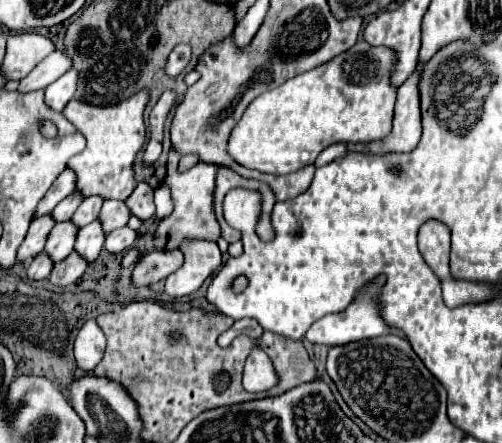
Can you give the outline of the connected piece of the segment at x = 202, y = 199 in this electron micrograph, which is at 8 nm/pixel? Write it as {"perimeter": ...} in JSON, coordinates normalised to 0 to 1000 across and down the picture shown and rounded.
{"perimeter":[[[341,332],[335,345],[329,418],[341,427],[345,476],[329,494],[321,494],[313,517],[305,521],[305,553],[309,553],[309,562],[321,562],[321,567],[349,567],[361,558],[365,544],[392,544],[392,540],[432,544],[440,535],[440,517],[436,517],[428,472],[424,472],[428,395],[432,395],[436,377],[416,372],[416,368],[392,368],[373,391],[353,391],[357,363],[357,345]]]}

